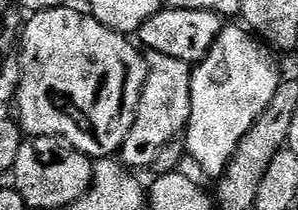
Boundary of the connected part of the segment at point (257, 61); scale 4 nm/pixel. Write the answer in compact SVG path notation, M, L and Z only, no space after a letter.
M222 27L211 50L192 69L189 81L193 110L183 143L188 159L193 159L212 178L219 178L225 173L241 140L263 110L267 110L271 98L275 98L279 83L274 53L248 29L241 28Z

